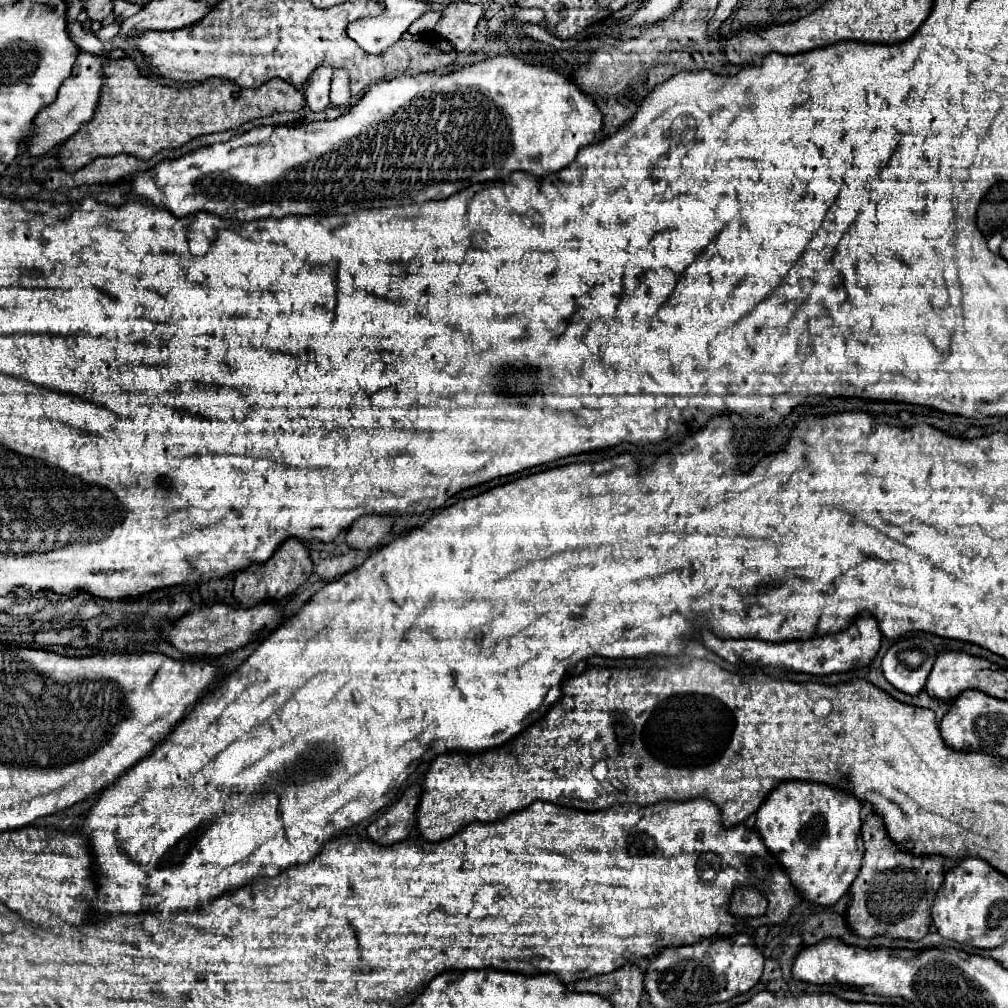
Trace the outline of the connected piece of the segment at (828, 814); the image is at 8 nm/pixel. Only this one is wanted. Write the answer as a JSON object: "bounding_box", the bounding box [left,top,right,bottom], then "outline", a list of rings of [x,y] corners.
{"bounding_box":[755,781,863,905],"outline":[[[785,781],[779,789],[769,793],[769,799],[759,807],[755,829],[761,835],[765,847],[789,873],[789,879],[803,901],[811,905],[833,905],[837,903],[851,887],[853,879],[859,873],[863,859],[863,841],[861,841],[861,803],[853,795],[833,789],[821,783],[809,781]]]}

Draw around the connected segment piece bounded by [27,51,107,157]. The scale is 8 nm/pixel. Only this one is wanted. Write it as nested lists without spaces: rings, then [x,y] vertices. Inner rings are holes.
[[[83,51],[79,53],[73,73],[69,79],[63,81],[53,105],[41,109],[41,113],[37,113],[37,117],[33,119],[33,135],[27,139],[31,157],[39,157],[39,155],[51,151],[55,145],[63,143],[73,133],[77,133],[77,129],[93,117],[95,107],[97,107],[95,103],[99,101],[99,93],[101,93],[101,85],[103,85],[101,65],[105,61],[107,59],[103,55],[91,55],[91,53],[83,53]]]

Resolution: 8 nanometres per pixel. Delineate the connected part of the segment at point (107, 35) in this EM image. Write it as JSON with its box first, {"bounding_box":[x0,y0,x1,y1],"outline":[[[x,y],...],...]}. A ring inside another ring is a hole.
{"bounding_box":[97,21,121,41],"outline":[[[113,21],[111,25],[101,27],[101,31],[97,31],[97,37],[99,37],[101,41],[111,41],[111,39],[119,33],[119,29],[121,29],[121,21]]]}

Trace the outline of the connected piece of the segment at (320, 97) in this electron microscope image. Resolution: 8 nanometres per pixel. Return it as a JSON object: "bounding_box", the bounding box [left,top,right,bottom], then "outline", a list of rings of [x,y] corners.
{"bounding_box":[303,65,331,111],"outline":[[[319,65],[309,79],[305,81],[303,89],[303,97],[305,97],[305,105],[311,111],[325,111],[329,107],[329,83],[331,83],[331,67]]]}

